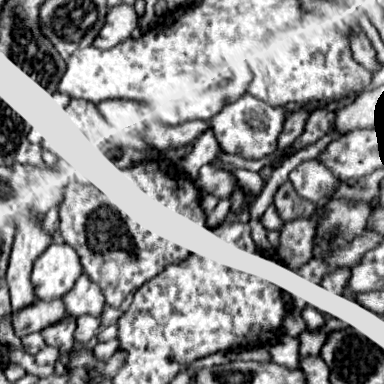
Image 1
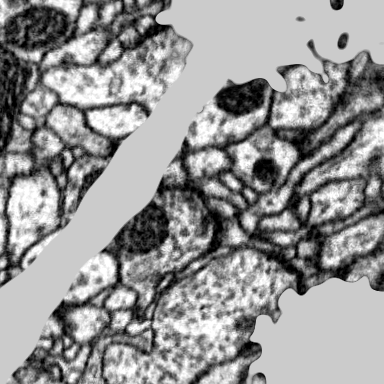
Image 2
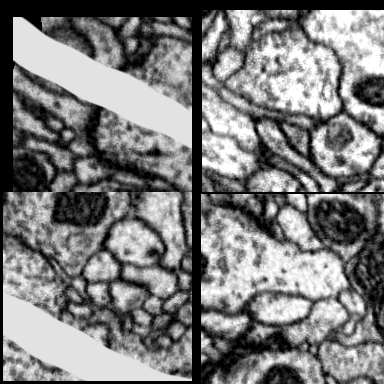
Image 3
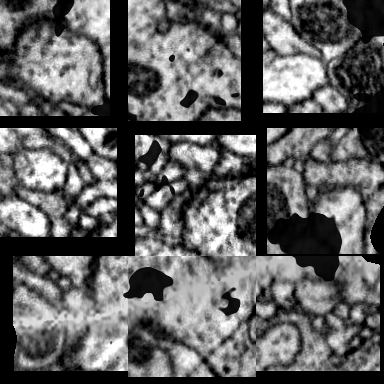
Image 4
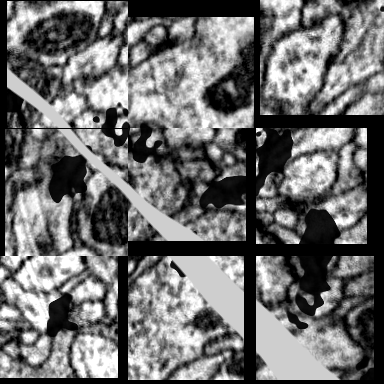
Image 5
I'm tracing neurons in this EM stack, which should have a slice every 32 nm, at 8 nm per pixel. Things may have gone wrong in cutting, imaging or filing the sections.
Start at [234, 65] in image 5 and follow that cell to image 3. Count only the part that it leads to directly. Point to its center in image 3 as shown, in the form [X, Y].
[216, 255]

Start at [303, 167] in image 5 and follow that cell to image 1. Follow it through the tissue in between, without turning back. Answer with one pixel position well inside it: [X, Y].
[309, 181]

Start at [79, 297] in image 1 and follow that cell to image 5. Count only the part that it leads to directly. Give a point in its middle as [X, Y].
[92, 289]

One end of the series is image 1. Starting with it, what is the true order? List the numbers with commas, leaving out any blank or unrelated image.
1, 3, 4, 2, 5

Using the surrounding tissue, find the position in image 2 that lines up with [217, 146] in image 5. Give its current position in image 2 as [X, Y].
[237, 179]

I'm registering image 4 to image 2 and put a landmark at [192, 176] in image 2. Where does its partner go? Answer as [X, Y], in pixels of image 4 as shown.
[207, 169]

